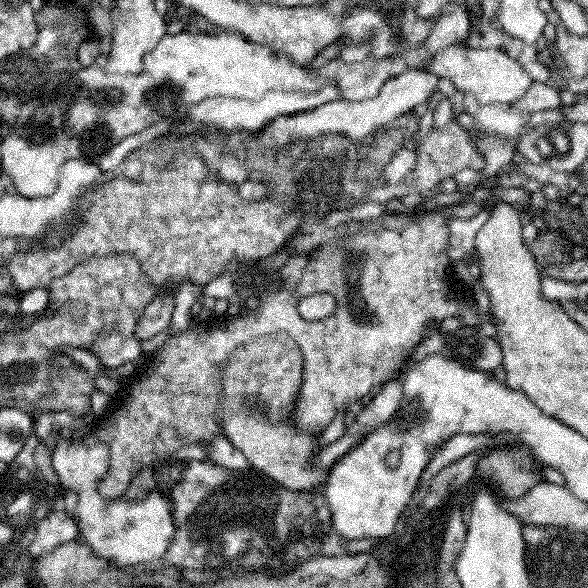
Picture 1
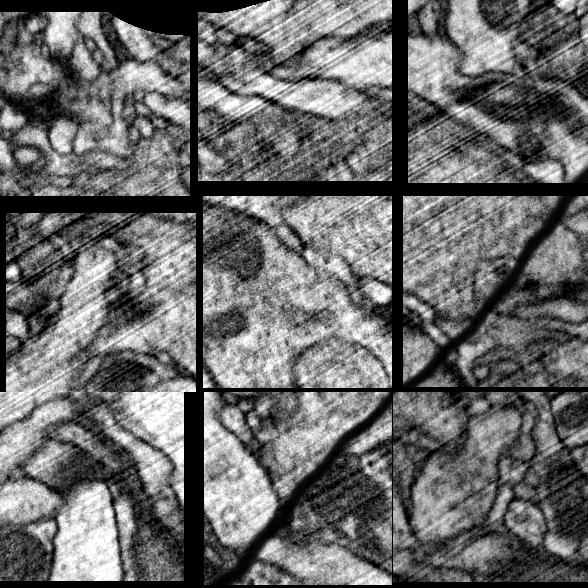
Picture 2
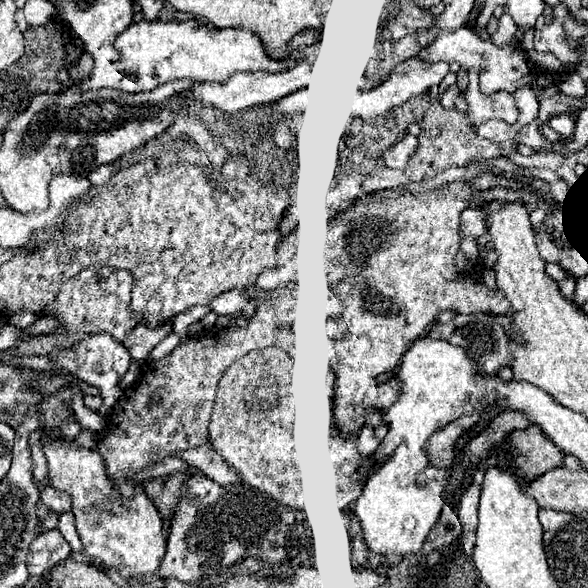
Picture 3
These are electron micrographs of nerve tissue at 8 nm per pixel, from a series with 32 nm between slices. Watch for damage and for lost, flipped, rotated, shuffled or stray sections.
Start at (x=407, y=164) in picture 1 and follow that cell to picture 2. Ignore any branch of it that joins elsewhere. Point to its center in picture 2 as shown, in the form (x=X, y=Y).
(x=211, y=162)

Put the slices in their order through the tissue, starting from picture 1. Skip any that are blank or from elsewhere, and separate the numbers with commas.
1, 3, 2

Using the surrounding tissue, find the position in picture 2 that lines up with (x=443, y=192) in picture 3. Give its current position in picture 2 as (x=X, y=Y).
(x=163, y=229)

